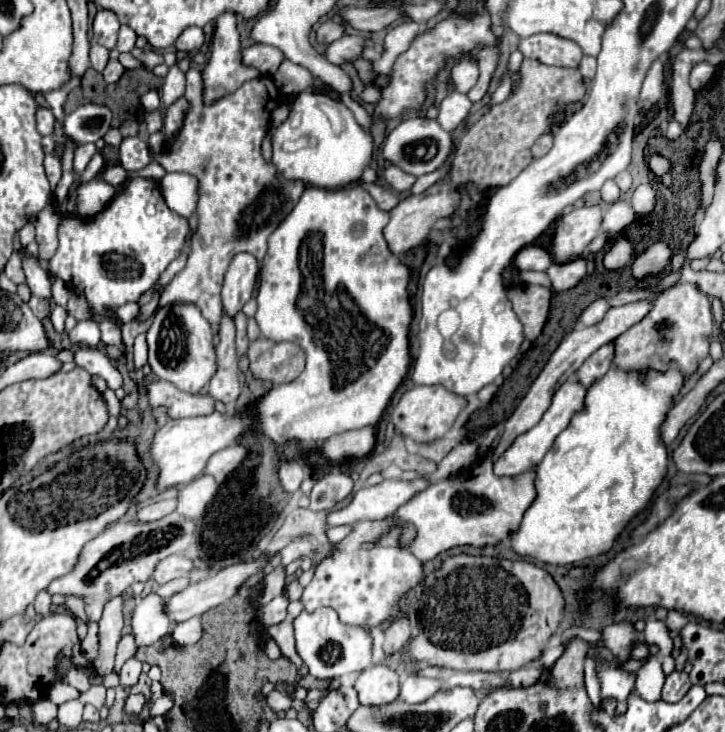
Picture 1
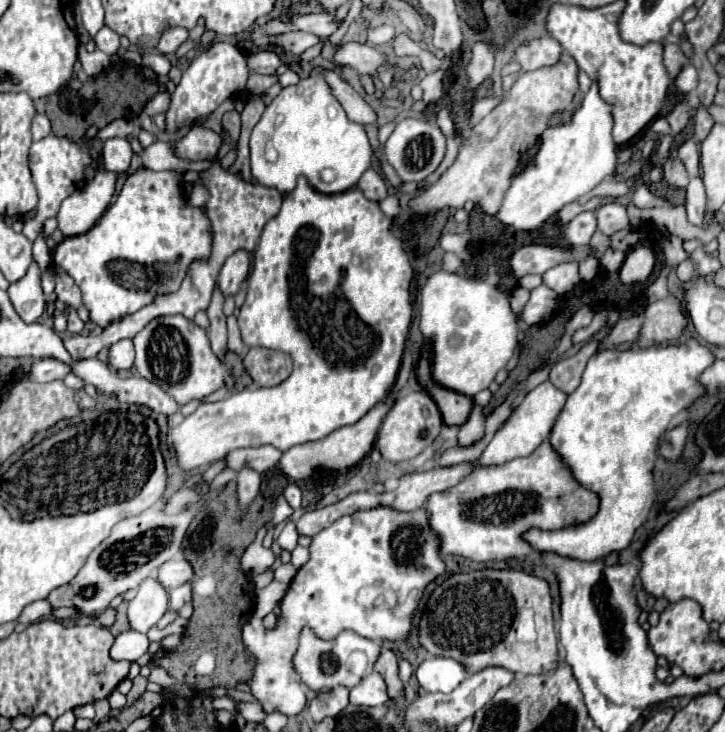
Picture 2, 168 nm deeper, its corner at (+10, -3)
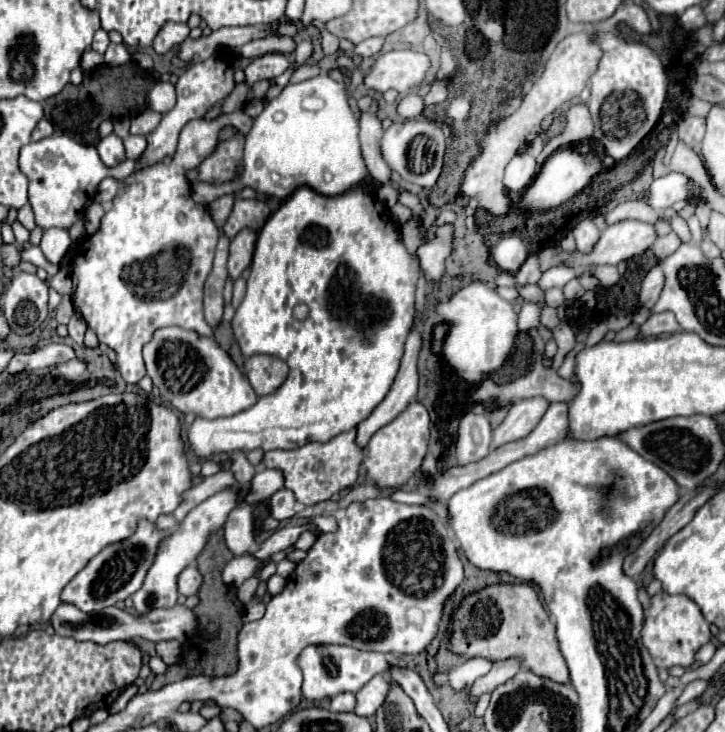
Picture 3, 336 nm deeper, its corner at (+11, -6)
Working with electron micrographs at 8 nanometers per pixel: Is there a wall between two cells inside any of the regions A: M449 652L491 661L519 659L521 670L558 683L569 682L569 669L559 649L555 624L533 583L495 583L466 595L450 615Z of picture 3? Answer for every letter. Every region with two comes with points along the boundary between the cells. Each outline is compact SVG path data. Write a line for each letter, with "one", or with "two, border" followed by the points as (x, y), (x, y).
A: one

